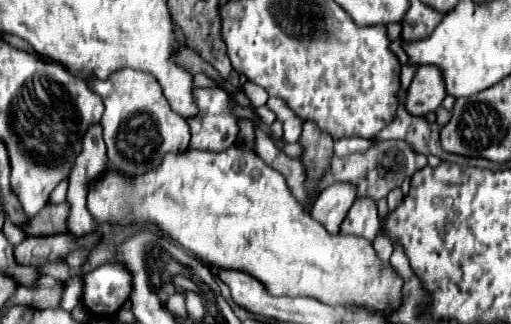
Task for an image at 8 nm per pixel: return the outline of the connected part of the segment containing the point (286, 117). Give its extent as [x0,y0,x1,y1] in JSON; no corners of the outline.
[266,98,304,142]

